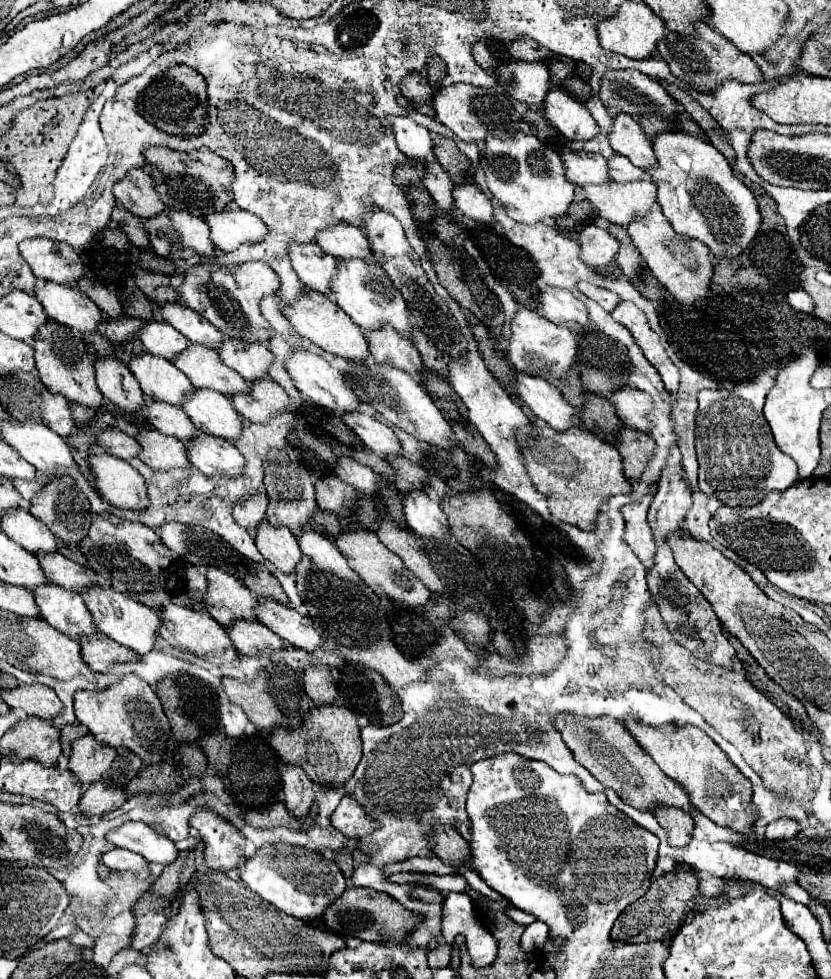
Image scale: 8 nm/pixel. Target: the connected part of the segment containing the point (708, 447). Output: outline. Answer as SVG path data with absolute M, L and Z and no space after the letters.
M769 364L753 378L735 384L731 392L727 390L701 390L699 392L699 408L697 408L697 422L695 422L695 448L699 460L699 490L717 496L727 506L755 506L765 500L767 492L783 492L797 482L797 466L795 462L783 454L771 436L769 424L763 416L763 402L767 392L773 388L773 382L783 366Z

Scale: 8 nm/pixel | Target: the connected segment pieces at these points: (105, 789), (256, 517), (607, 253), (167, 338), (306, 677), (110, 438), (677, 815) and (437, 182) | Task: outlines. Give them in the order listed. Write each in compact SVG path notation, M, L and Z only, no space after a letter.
M93 782L81 798L81 812L85 816L101 816L121 808L127 802L123 788L111 788L103 782Z
M249 494L249 498L243 498L241 502L233 504L233 518L239 526L249 530L251 534L257 530L257 524L265 520L265 510L267 510L267 496L265 494Z
M585 224L577 240L581 248L579 258L589 266L607 266L617 254L619 242L605 228L597 228L595 224Z
M157 320L145 322L143 328L137 332L137 338L147 348L147 352L155 356L163 356L167 360L173 360L181 350L189 346L189 340L183 338L181 332L173 330L171 324Z
M311 664L303 668L303 684L307 696L315 704L333 704L337 700L337 684L325 664Z
M117 428L101 430L101 432L95 436L95 444L99 444L99 446L105 448L109 454L113 454L113 456L117 456L117 458L123 458L123 460L135 458L137 452L141 450L141 446L137 444L137 440L133 440L131 436L127 436L125 432L121 432L121 430L117 430Z
M657 806L655 818L665 828L665 832L669 836L669 844L681 848L689 842L691 832L693 832L691 814L687 814L681 808L673 808L673 806Z
M425 162L425 172L423 172L423 186L427 188L427 192L433 196L435 204L449 212L453 208L453 196L451 196L451 190L453 190L453 182L451 178L443 172L443 168L439 166L439 162Z

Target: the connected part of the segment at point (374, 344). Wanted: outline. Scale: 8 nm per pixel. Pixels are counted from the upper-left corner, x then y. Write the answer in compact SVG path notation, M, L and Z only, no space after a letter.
M381 326L381 330L369 330L363 334L377 364L389 360L409 374L419 374L423 370L423 360L415 344L403 334L397 334L397 330L393 330L391 326Z

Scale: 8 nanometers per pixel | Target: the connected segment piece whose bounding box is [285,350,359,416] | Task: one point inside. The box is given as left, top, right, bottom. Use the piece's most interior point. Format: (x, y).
(311, 374)

